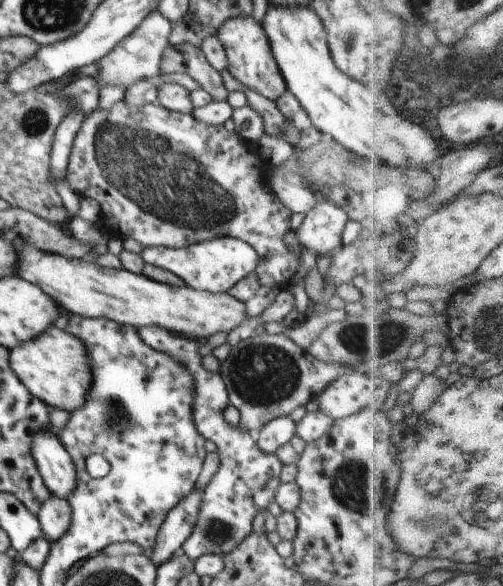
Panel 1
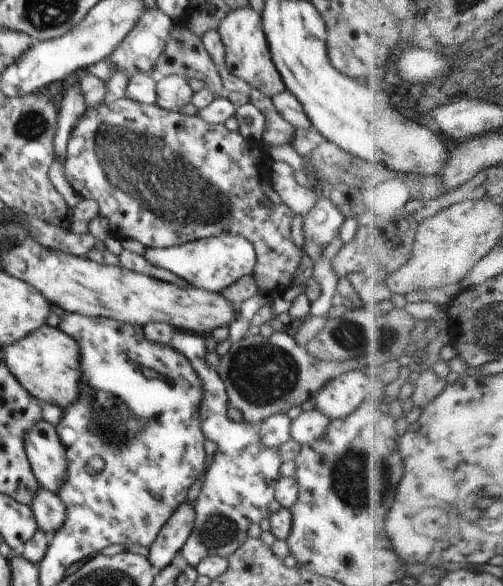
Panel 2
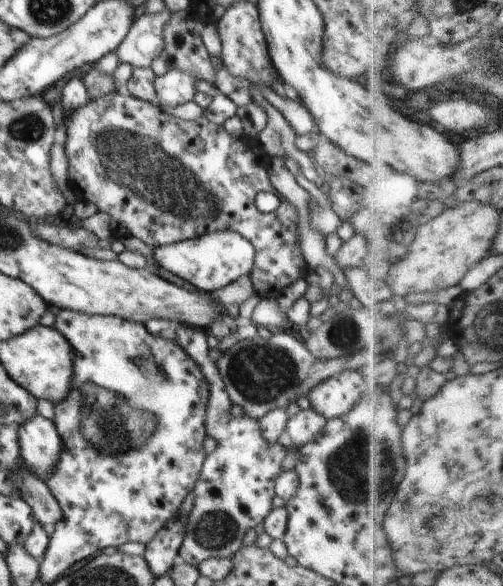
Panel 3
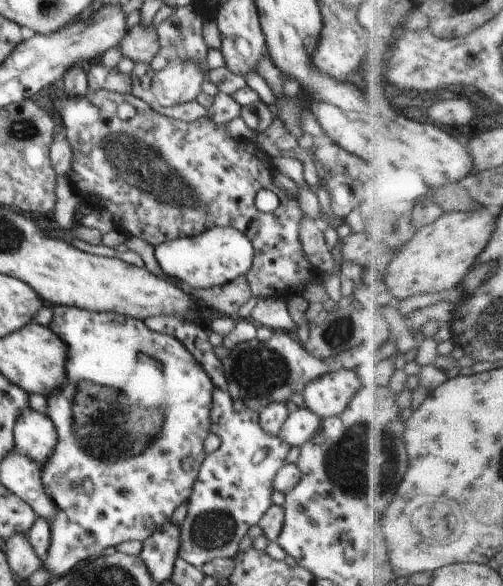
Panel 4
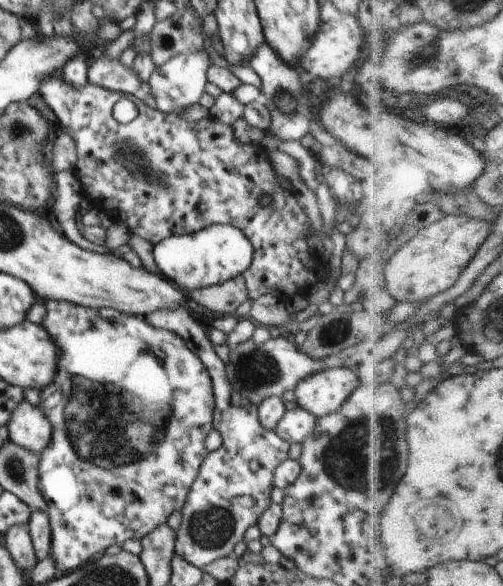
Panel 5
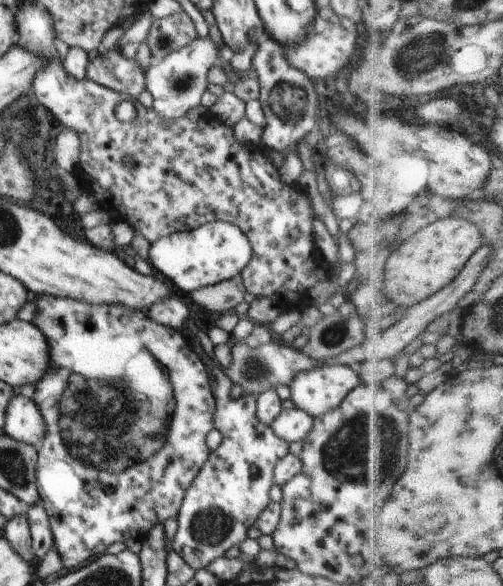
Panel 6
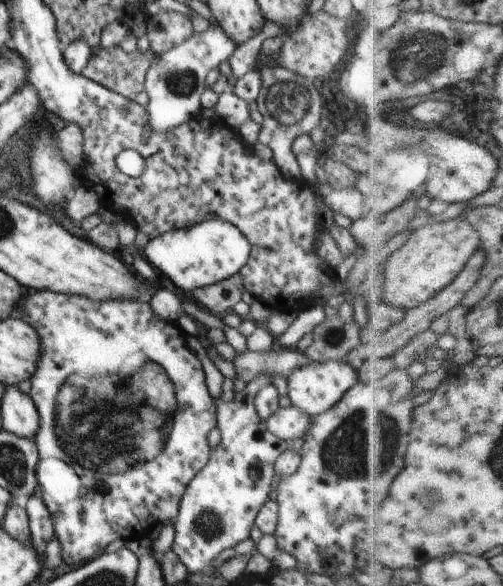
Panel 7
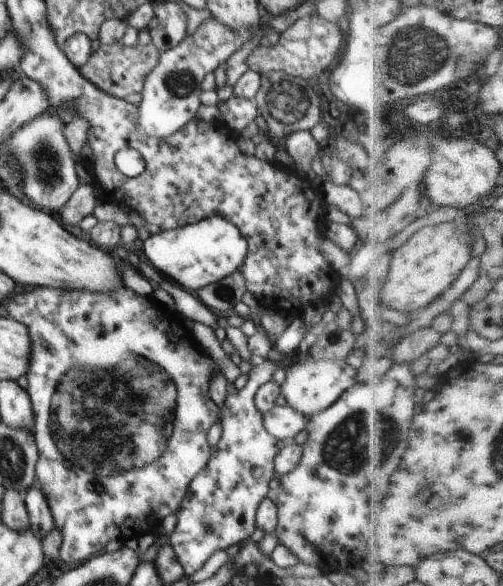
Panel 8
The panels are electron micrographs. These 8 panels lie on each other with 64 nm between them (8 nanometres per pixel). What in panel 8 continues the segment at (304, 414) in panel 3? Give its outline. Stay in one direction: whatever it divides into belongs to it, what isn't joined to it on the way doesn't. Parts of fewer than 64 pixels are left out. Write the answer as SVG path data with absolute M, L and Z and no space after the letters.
M290 405L273 406L272 410L263 414L264 428L276 438L291 442L295 436L305 429L308 418L294 410Z

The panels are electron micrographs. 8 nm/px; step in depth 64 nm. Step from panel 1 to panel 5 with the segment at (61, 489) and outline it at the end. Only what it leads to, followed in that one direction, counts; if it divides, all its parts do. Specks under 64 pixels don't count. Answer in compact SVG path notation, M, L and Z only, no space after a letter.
M20 402L8 422L9 440L34 454L42 454L52 440L52 426L40 407Z

